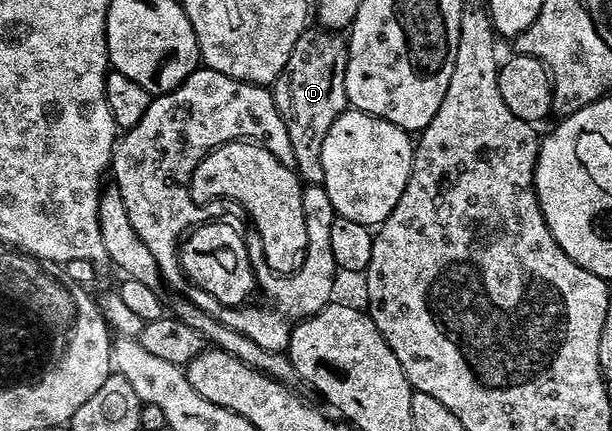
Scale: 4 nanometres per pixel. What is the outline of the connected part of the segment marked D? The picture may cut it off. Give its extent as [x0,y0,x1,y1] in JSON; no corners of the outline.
[273,28,348,185]

